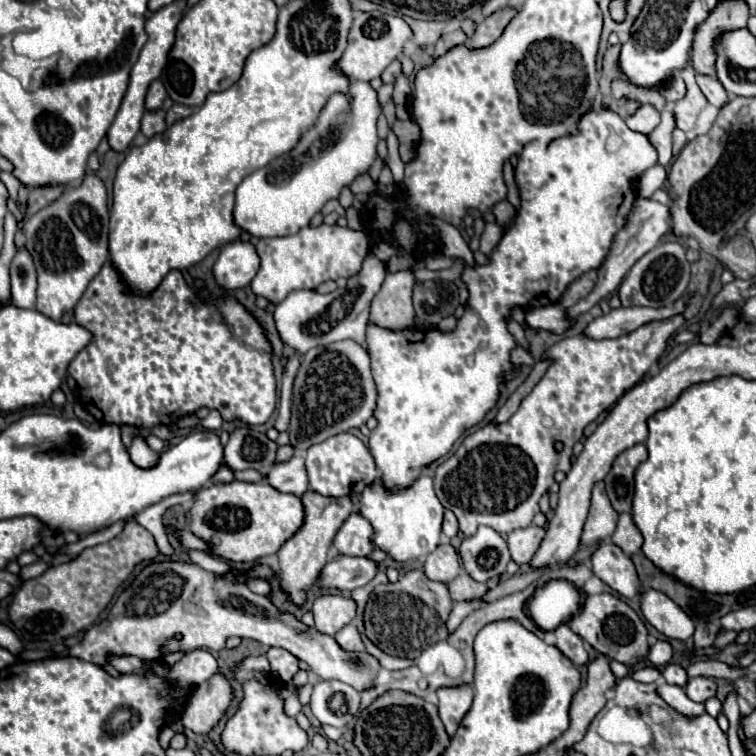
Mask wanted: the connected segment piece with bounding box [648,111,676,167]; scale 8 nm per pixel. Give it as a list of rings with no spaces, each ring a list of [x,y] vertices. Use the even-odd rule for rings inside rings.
[[[670,111],[662,113],[662,121],[660,125],[648,135],[650,143],[656,147],[658,151],[658,165],[666,167],[672,161],[672,129],[674,129],[674,115]]]

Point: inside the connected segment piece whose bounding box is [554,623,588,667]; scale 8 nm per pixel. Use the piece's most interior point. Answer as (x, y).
(570, 644)

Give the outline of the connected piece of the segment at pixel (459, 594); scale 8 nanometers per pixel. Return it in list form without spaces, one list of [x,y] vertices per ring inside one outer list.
[[[460,573],[454,581],[448,583],[448,589],[450,589],[450,597],[454,601],[468,601],[468,599],[482,597],[488,591],[488,585],[468,579],[468,573]]]

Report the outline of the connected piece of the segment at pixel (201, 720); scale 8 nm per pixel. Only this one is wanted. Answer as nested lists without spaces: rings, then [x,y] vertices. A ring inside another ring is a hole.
[[[216,673],[212,679],[194,687],[186,701],[182,719],[190,721],[192,731],[210,731],[228,709],[230,699],[230,681]]]

